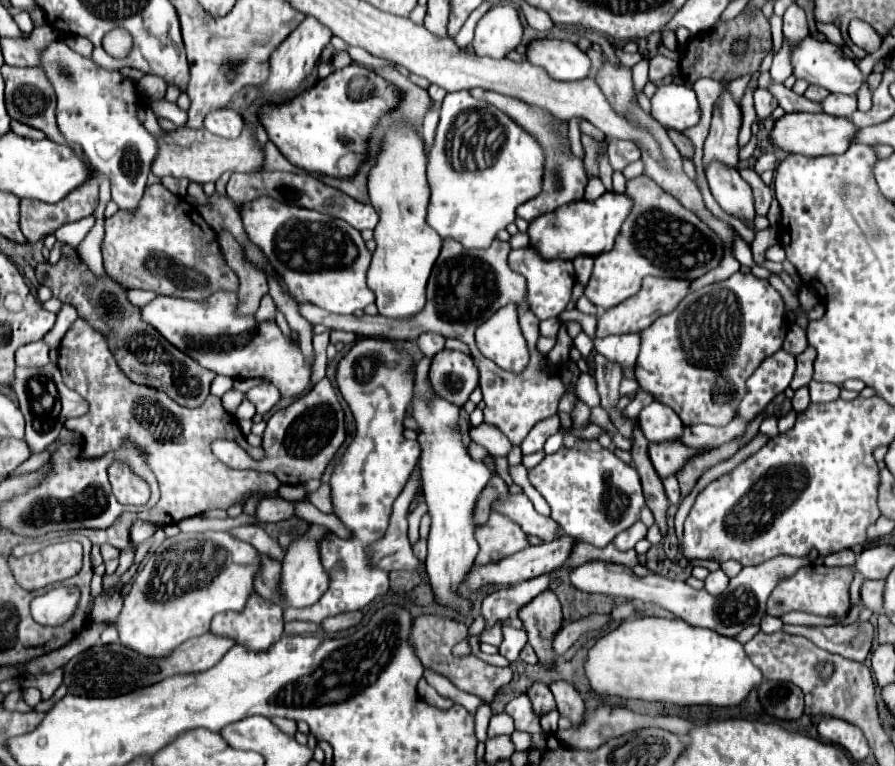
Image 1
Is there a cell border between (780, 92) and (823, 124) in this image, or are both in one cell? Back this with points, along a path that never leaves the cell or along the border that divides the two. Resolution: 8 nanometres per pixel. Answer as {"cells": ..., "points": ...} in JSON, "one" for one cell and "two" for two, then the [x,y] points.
{"cells":"two","points":[[785,113],[808,112],[811,114],[820,114],[823,112]]}

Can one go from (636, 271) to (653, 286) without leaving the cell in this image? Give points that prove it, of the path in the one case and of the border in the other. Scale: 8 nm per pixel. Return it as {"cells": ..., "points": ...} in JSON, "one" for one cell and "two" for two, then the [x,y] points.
{"cells":"two","points":[[600,311],[611,309],[622,303],[622,301],[633,297],[640,291],[643,280],[647,276],[690,280],[691,282]]}

